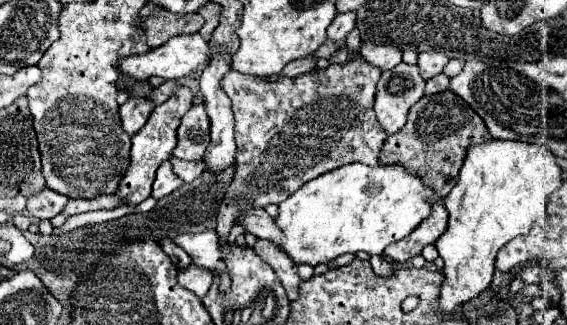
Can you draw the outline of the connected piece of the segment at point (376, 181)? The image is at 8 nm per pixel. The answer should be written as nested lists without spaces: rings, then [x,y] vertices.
[[[353,162],[337,170],[331,170],[327,174],[321,174],[319,178],[303,184],[295,194],[291,194],[287,200],[279,204],[279,216],[275,220],[277,220],[277,226],[283,230],[283,234],[287,236],[283,250],[293,258],[293,262],[305,262],[305,264],[317,266],[317,264],[327,264],[329,260],[347,252],[383,254],[383,250],[389,244],[403,240],[431,214],[433,196],[435,196],[435,190],[429,188],[421,180],[421,176],[411,174],[399,162],[381,164],[381,166],[365,166],[361,162]]]

